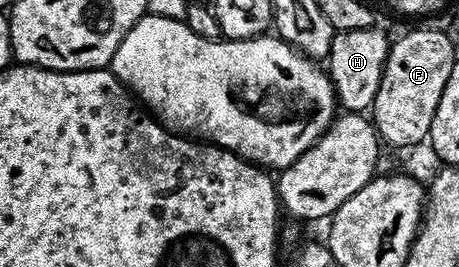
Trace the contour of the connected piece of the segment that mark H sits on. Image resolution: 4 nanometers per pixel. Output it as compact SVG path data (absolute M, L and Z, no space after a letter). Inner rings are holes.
M376 27L337 31L333 34L326 70L328 78L332 81L332 89L336 93L337 104L345 112L364 113L371 108L378 93L378 85L382 81L389 46L390 39Z

